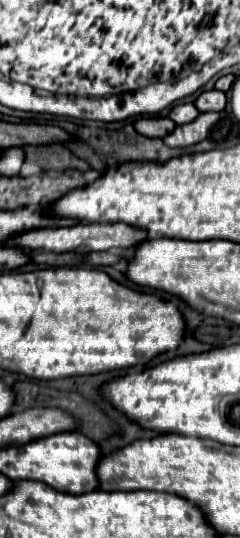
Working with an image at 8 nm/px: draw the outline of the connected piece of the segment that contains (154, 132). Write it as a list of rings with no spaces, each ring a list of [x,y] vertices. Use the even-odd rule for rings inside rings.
[[[142,118],[134,126],[138,134],[148,138],[164,138],[168,132],[176,128],[176,124],[170,118]]]

